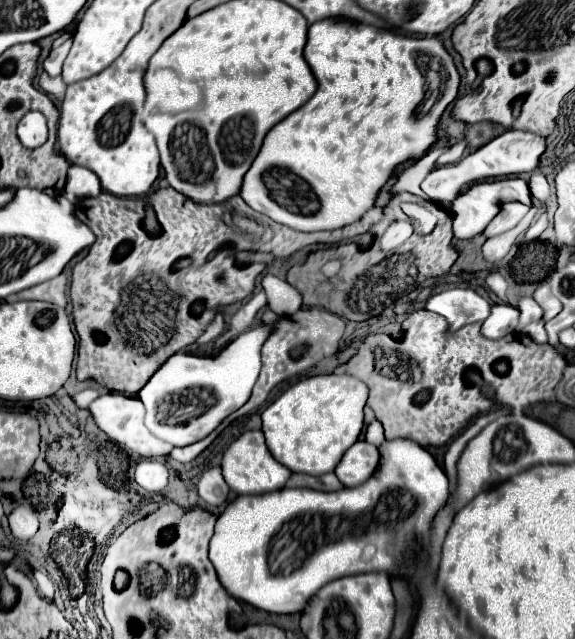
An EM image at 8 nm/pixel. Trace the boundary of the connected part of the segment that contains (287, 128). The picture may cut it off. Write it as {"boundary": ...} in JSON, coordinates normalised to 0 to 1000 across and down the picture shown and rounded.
{"boundary":[[[563,28],[536,44],[529,91],[543,106],[553,141],[515,175],[483,191],[459,216],[452,241],[424,275],[417,307],[445,332],[483,351],[522,363],[584,360],[630,341],[650,322],[661,294],[685,266],[720,250],[727,254],[762,219],[762,188],[723,188],[723,166],[737,153],[737,119],[727,110],[727,81],[776,78],[762,59],[710,59],[640,38],[598,28]]]}

